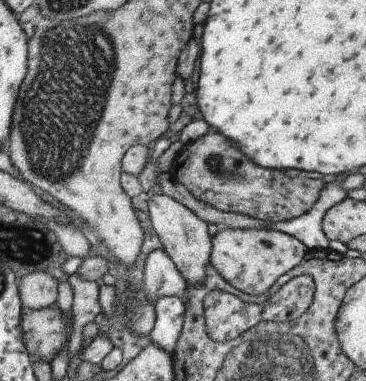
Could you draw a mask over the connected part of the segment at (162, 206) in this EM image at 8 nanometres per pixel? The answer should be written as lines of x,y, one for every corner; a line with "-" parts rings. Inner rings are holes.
163,192
151,196
148,201
149,215
164,251
175,262
182,278
187,284
200,284
207,273
206,265
210,261
212,237
209,236
208,223
199,219
182,203

